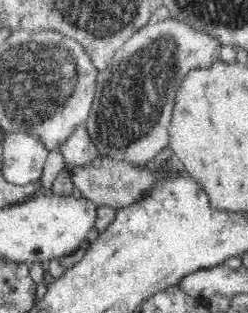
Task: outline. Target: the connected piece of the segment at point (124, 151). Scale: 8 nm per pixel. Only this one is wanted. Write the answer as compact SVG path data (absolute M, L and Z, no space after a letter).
M168 16L164 20L153 19L149 21L144 27L136 31L130 36L130 39L122 45L122 48L113 56L113 61L108 65L108 68L104 70L104 74L99 78L97 82L97 93L95 102L90 110L88 121L86 122L86 129L92 138L92 142L96 146L99 155L106 156L118 161L126 161L137 166L142 166L145 163L149 163L151 159L154 159L162 149L168 146L169 143L169 127L172 119L172 109L174 107L175 95L178 91L178 86L181 84L182 79L188 75L188 71L192 69L208 69L215 65L218 60L220 49L222 48L221 43L214 36L192 28L190 24L184 23L183 21L177 20L172 16Z

